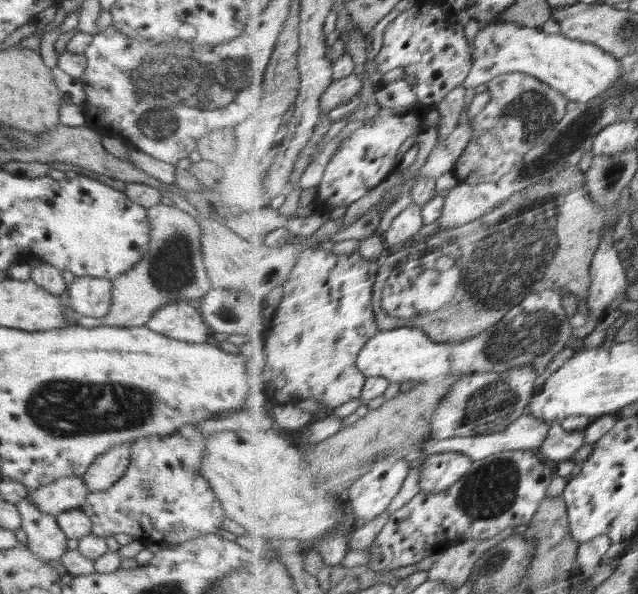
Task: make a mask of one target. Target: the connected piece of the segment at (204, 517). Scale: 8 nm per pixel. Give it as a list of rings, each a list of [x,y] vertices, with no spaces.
[[[195,424],[179,427],[167,436],[152,435],[142,437],[130,444],[129,466],[127,466],[124,475],[122,475],[111,487],[109,487],[109,489],[105,491],[88,492],[85,503],[81,507],[82,513],[85,513],[92,522],[92,534],[107,538],[120,533],[125,533],[134,537],[135,540],[140,540],[145,546],[156,548],[164,542],[180,544],[181,542],[199,537],[201,534],[218,533],[221,528],[230,526],[228,524],[228,518],[221,507],[221,502],[217,499],[217,496],[211,489],[209,482],[201,475],[201,458],[203,458],[203,452],[205,452],[205,436],[196,429]]]

